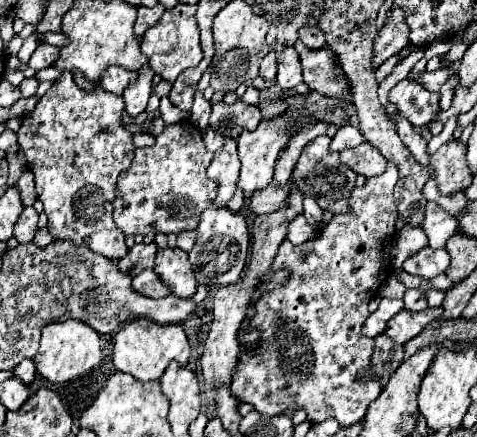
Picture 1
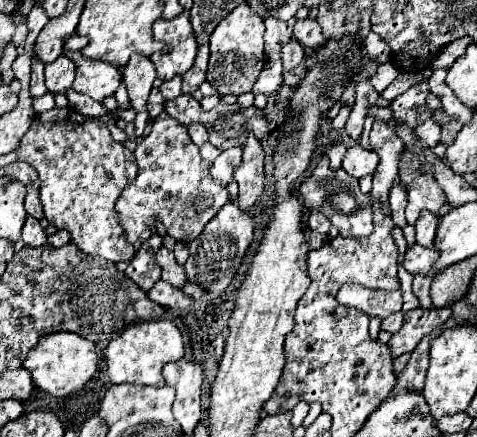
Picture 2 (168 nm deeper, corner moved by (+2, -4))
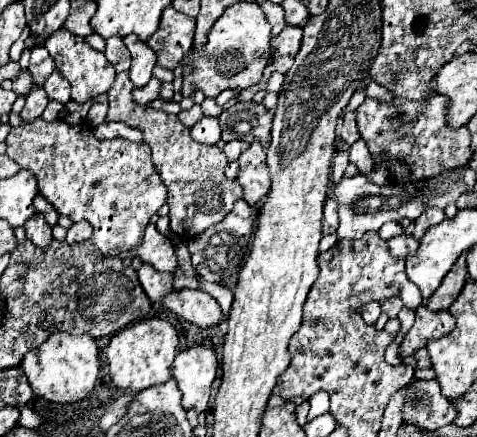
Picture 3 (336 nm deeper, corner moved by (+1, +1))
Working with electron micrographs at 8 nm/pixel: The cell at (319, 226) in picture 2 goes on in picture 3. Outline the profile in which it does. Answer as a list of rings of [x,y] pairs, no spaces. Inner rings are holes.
[[[334,198],[326,200],[324,206],[324,222],[322,222],[322,234],[332,234],[338,228],[338,202],[334,202]]]

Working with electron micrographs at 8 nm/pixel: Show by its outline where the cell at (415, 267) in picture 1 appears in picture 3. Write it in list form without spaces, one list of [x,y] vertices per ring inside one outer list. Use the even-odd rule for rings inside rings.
[[[400,234],[400,236],[394,236],[388,240],[388,250],[390,254],[394,254],[396,258],[406,258],[408,254],[416,252],[418,248],[418,240],[414,236],[406,236],[406,234]]]

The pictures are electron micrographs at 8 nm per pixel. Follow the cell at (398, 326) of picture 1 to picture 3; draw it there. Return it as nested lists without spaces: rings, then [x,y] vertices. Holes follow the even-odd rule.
[[[420,306],[416,310],[414,326],[406,332],[406,336],[400,344],[400,350],[398,350],[400,358],[412,356],[416,350],[424,348],[428,344],[428,340],[442,338],[442,336],[450,334],[454,330],[454,326],[456,326],[454,316],[448,310],[432,312],[426,306]]]

